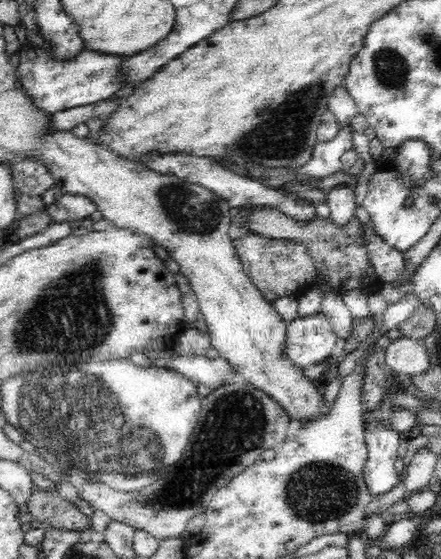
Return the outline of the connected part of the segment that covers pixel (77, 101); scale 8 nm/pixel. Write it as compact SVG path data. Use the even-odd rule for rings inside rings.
M32 46L22 47L19 51L19 65L16 77L26 95L34 101L38 109L53 115L55 112L86 106L98 101L110 99L116 94L114 88L114 64L126 60L126 55L106 55L86 49L72 62L57 62L46 51L39 51Z

